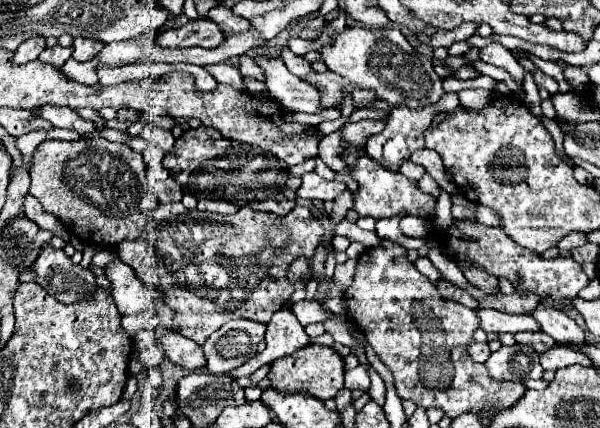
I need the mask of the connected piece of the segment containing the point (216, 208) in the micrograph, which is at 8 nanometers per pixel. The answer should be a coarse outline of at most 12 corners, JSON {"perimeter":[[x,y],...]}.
{"perimeter":[[199,199],[199,211],[233,215],[239,207],[223,199]]}

